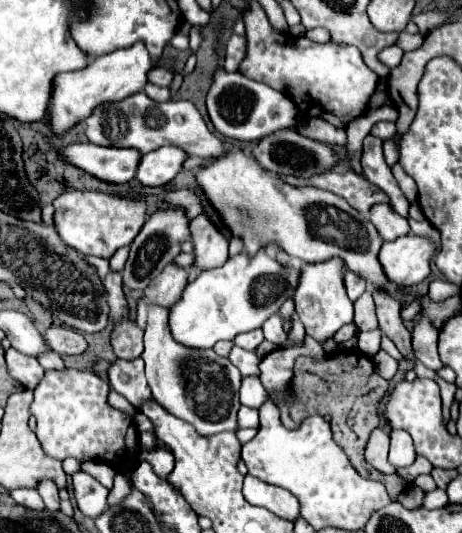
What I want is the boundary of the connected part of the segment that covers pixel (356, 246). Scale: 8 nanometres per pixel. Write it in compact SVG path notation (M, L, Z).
M228 147L220 157L208 159L194 175L230 235L242 239L244 251L250 257L266 247L280 247L288 255L306 263L340 257L346 261L348 269L362 273L370 291L384 289L392 293L396 289L384 277L378 263L378 251L382 245L380 235L374 225L342 197L316 187L288 185L276 173L262 169L254 157L246 155L240 147Z

